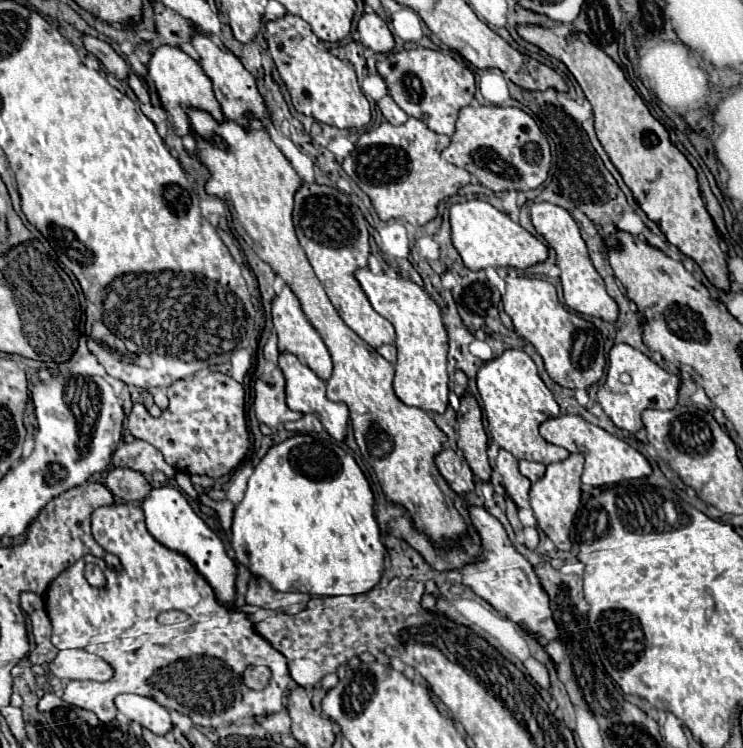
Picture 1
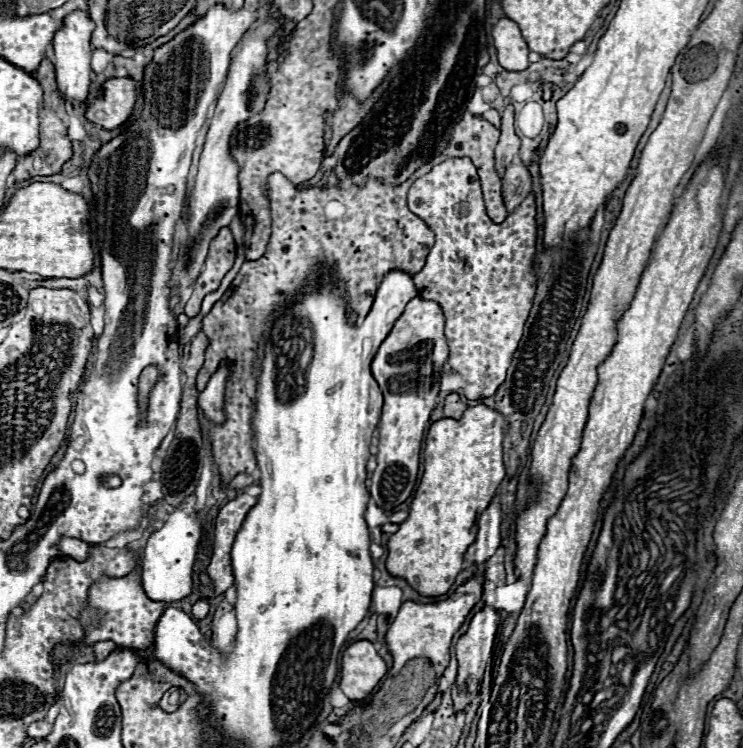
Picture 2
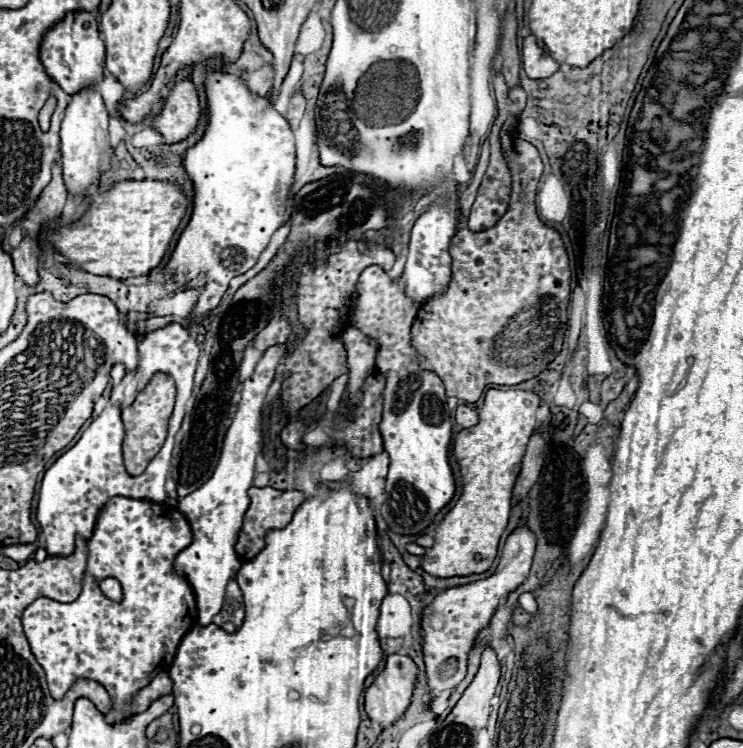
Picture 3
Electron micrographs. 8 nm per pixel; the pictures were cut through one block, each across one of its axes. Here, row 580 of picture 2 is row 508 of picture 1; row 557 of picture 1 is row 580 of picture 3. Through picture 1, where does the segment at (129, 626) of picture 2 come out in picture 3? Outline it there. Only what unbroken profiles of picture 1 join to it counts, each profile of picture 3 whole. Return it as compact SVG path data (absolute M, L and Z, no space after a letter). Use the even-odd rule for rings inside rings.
M112 498L102 510L94 526L94 534L88 540L88 572L84 578L84 590L74 602L56 602L48 598L34 600L22 614L26 638L38 664L46 670L48 686L54 698L62 698L78 678L90 678L104 688L114 702L114 710L106 714L106 722L124 722L130 710L130 698L140 688L148 686L160 670L166 670L176 654L180 638L196 620L196 600L190 584L178 576L172 568L176 554L192 542L192 532L186 518L168 504L154 504L146 500ZM96 578L116 578L122 584L122 602L106 598Z

